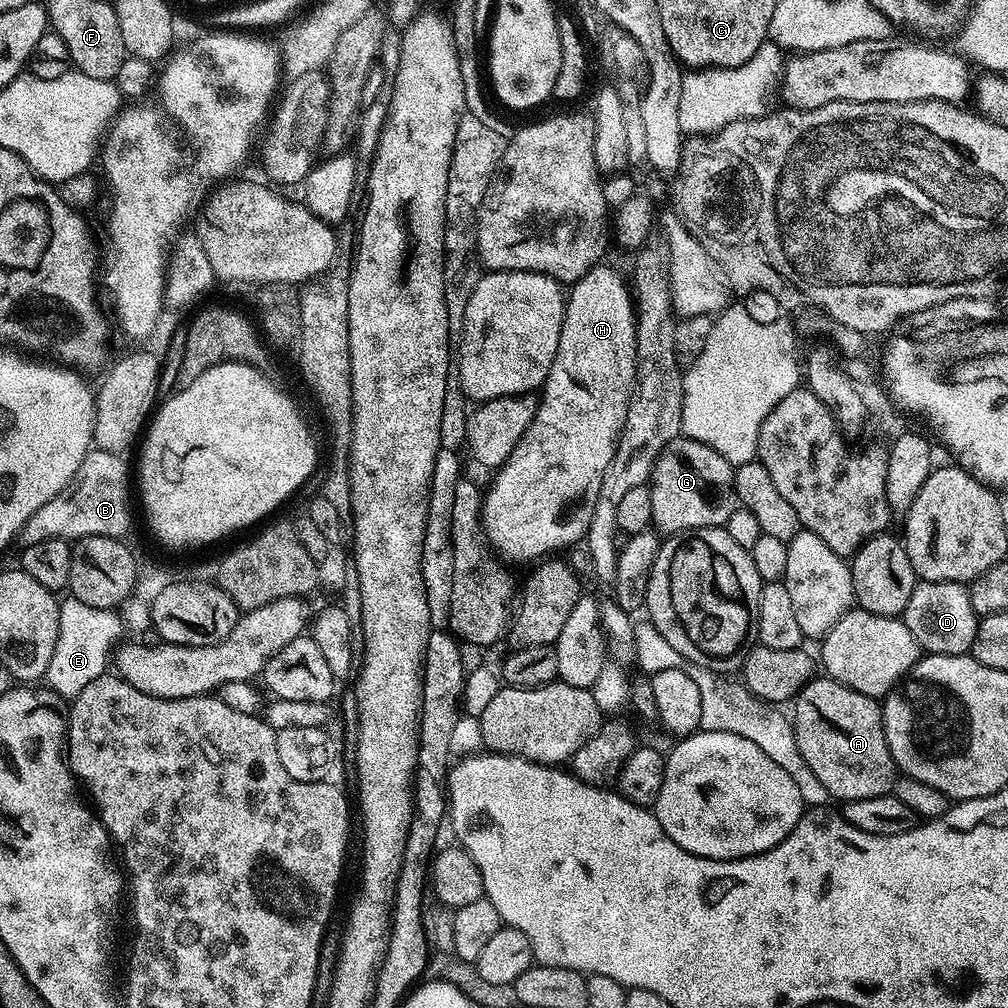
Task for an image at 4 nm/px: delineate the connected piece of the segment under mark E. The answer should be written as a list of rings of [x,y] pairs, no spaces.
[[[73,596],[66,598],[59,603],[58,642],[44,680],[58,695],[71,700],[96,678],[105,675],[106,664],[114,650],[112,646],[126,627],[123,617],[113,609],[87,606]]]

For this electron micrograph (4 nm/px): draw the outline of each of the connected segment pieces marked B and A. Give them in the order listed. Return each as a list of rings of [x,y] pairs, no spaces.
[[[93,447],[86,454],[86,458],[82,458],[82,466],[78,466],[72,481],[61,492],[54,494],[54,498],[50,498],[50,502],[46,502],[46,506],[42,506],[39,510],[34,510],[34,514],[30,514],[26,526],[22,526],[20,531],[19,543],[22,542],[21,545],[27,546],[34,542],[46,542],[46,538],[75,542],[87,536],[127,537],[128,527],[132,524],[134,492],[133,489],[132,492],[128,489],[128,464],[124,459],[125,457],[121,453],[107,452]]]
[[[813,678],[791,701],[790,719],[798,748],[833,801],[887,796],[896,787],[898,769],[884,733],[879,699],[858,694],[831,678]]]

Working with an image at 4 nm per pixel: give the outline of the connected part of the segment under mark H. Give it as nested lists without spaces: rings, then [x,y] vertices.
[[[601,262],[591,268],[582,279],[571,285],[566,296],[564,306],[564,321],[562,322],[562,334],[558,338],[558,354],[554,358],[554,366],[550,366],[550,374],[544,379],[544,387],[538,396],[536,414],[526,434],[514,446],[510,458],[495,473],[490,487],[482,496],[482,519],[484,521],[484,533],[488,536],[488,543],[501,557],[509,556],[512,560],[539,561],[541,558],[554,554],[558,548],[564,548],[575,540],[583,541],[588,534],[590,518],[594,514],[594,502],[598,498],[598,490],[602,486],[602,474],[606,466],[614,458],[614,450],[623,432],[623,424],[626,422],[627,406],[633,393],[635,380],[635,332],[636,314],[633,293],[630,284],[624,280],[612,268],[607,268],[607,263]]]

